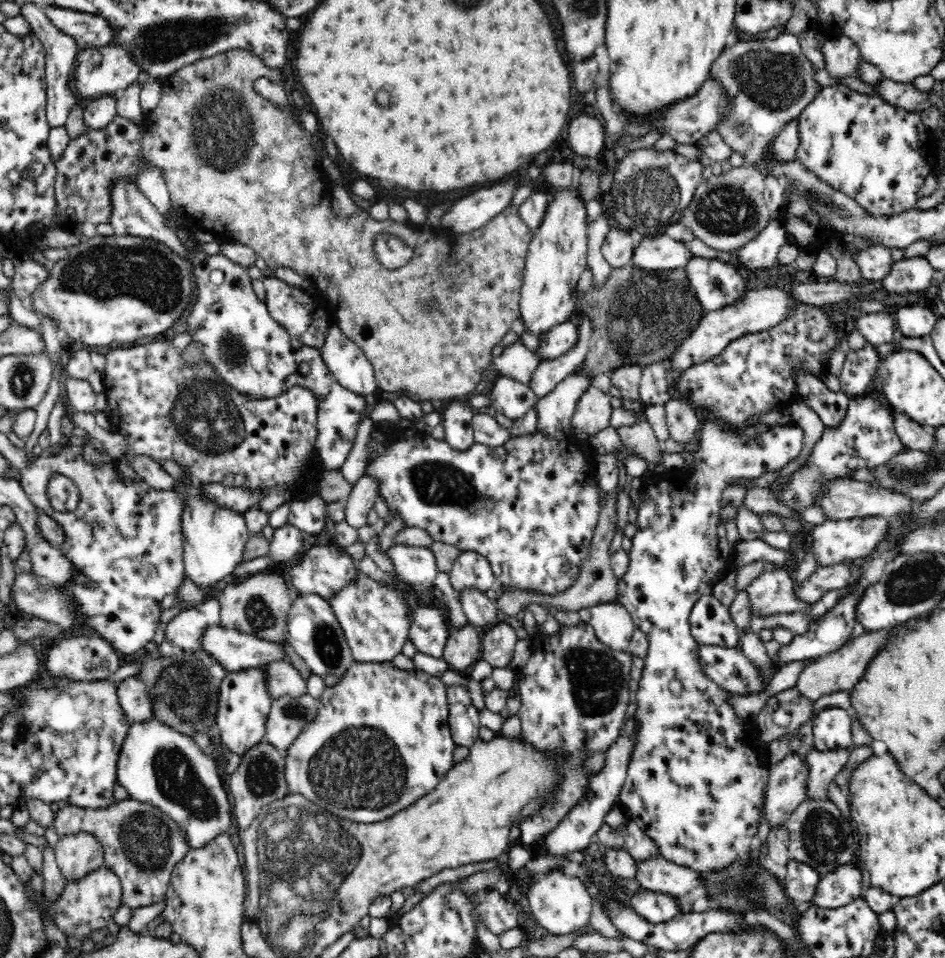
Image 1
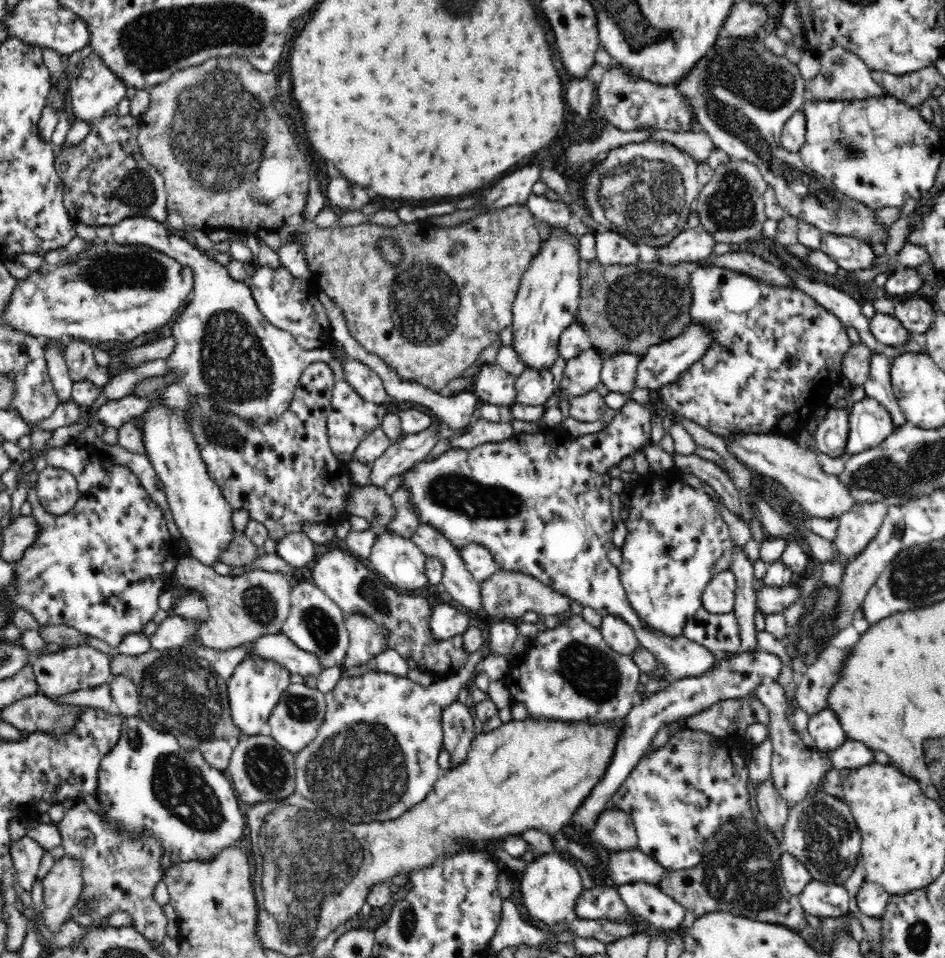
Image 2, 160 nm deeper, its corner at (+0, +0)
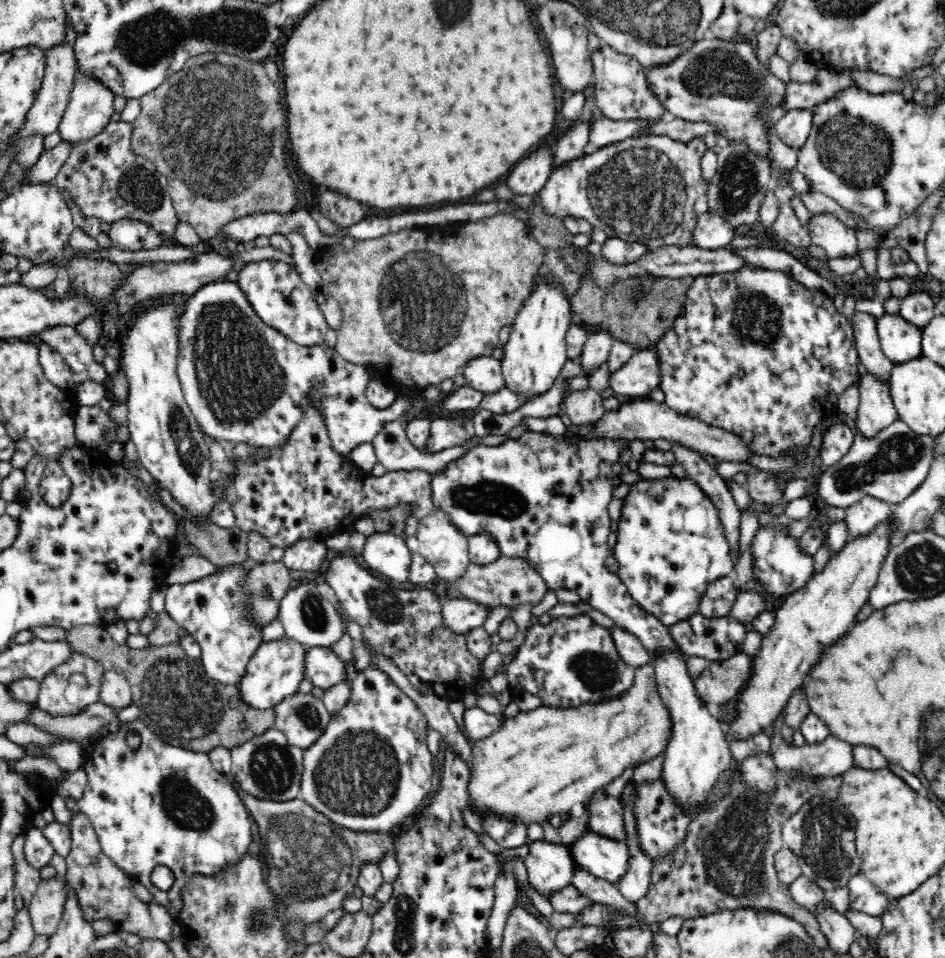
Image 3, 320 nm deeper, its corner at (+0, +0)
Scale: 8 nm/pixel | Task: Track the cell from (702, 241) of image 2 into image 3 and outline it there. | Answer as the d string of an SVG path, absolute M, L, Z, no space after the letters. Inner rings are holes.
M708 212L698 215L694 230L694 245L700 249L719 250L730 245L738 237L733 228L720 215Z

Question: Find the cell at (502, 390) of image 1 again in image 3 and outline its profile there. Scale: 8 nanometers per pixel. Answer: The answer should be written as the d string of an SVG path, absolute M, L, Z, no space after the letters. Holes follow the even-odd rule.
M482 356L470 359L462 368L462 375L466 387L475 388L486 395L504 387L501 361L494 357Z

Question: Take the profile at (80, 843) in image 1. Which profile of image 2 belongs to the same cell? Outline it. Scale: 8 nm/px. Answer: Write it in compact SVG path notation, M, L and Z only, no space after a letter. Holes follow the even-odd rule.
M66 853L54 862L48 874L42 878L44 924L56 933L70 919L71 909L80 899L84 875L82 861L76 855Z

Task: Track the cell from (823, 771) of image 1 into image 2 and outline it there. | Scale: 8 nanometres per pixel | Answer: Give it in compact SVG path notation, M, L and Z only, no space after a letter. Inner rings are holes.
M849 739L836 750L829 751L827 759L832 769L838 768L843 771L848 767L856 769L859 766L870 764L874 761L874 755L872 749L863 742Z

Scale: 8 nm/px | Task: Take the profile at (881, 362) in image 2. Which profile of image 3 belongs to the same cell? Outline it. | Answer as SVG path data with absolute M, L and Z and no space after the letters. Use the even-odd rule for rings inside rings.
M856 311L851 320L850 326L854 333L854 343L856 343L859 360L867 368L867 372L883 380L889 380L894 364L882 352L877 331L878 318Z

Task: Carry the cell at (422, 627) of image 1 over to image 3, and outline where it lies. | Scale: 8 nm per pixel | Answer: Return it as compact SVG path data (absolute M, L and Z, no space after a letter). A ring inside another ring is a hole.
M466 598L451 599L442 604L443 622L454 632L467 633L482 627L489 612L487 604Z

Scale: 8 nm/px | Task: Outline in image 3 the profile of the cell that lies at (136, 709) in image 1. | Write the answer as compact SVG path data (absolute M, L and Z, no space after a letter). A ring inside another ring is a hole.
M105 671L100 686L99 702L116 709L133 703L128 680L118 671Z

